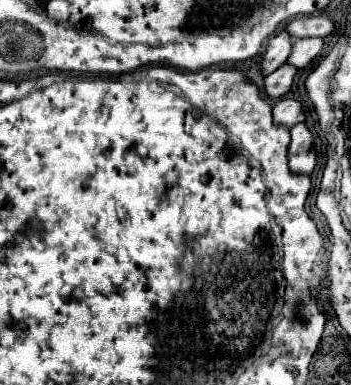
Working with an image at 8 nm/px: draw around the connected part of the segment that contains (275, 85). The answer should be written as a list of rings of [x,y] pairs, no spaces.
[[[286,63],[280,69],[276,69],[274,73],[270,73],[266,77],[266,95],[272,99],[286,95],[292,89],[296,73],[298,73],[298,69],[294,69],[290,63]]]

